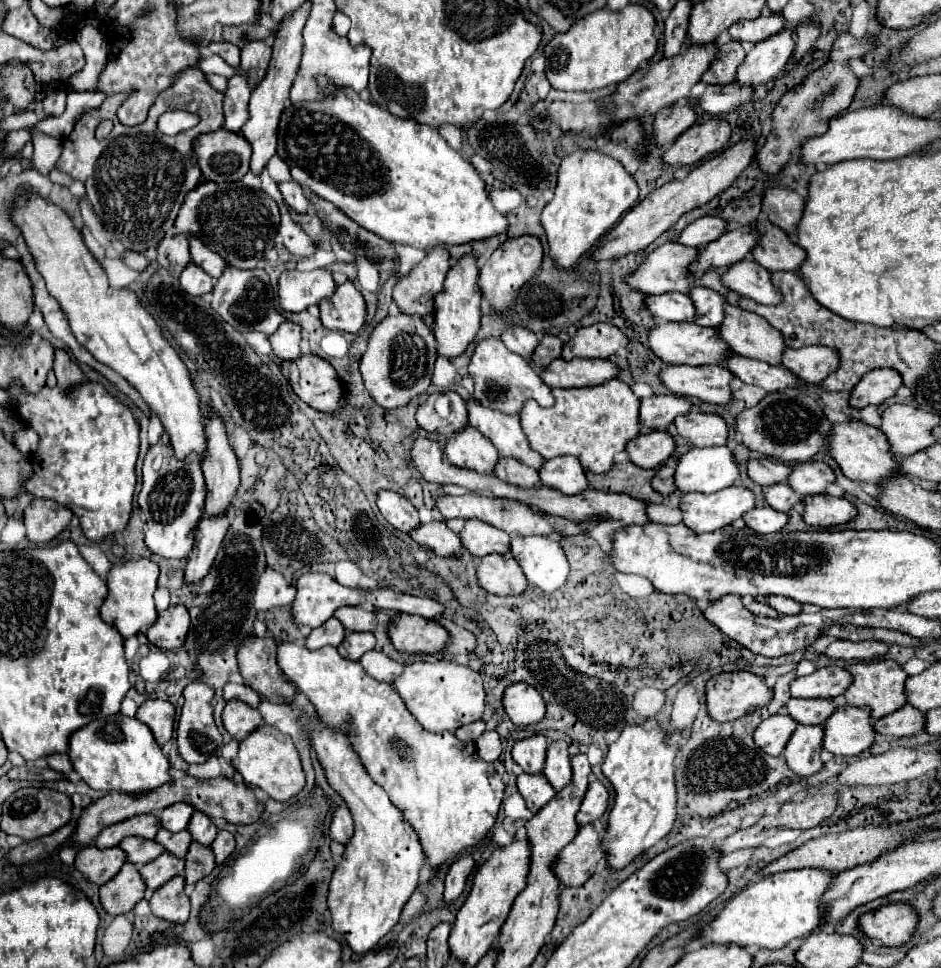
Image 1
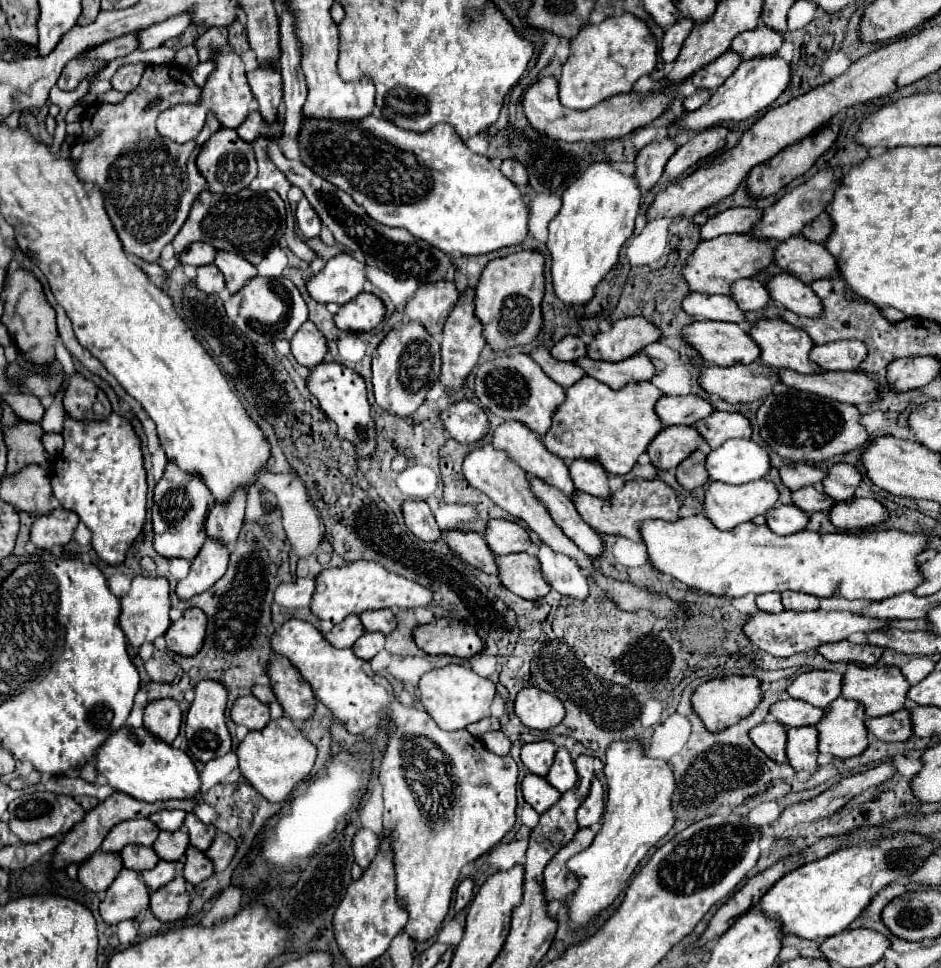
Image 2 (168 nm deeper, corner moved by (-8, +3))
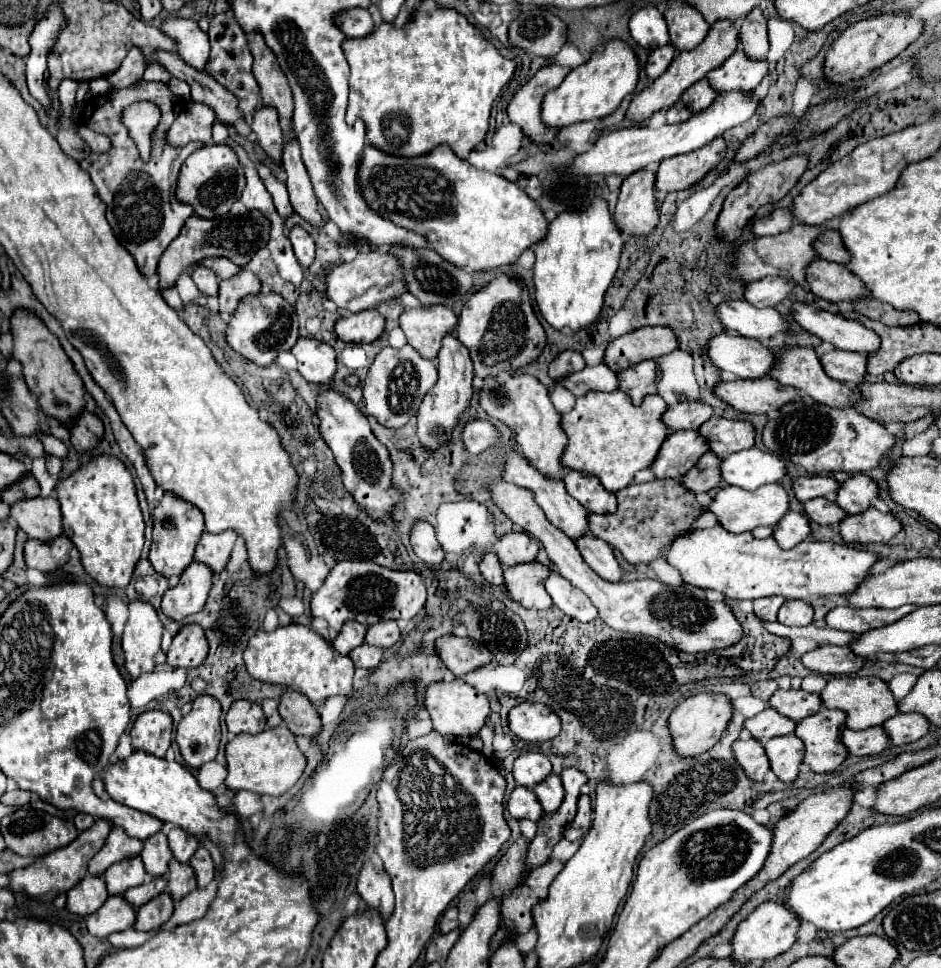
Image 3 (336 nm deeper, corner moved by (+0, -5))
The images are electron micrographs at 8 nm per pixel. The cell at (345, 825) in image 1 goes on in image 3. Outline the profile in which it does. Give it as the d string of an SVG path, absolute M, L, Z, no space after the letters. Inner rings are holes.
M370 861L360 871L358 893L368 903L368 907L380 911L384 921L394 911L394 893L390 877L384 871L376 871Z

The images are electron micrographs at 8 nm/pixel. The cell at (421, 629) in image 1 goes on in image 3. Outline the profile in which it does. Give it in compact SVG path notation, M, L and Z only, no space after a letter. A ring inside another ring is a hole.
M446 635L436 641L436 649L444 665L456 675L462 677L474 669L480 669L492 661L492 653L474 639L462 639L456 635Z

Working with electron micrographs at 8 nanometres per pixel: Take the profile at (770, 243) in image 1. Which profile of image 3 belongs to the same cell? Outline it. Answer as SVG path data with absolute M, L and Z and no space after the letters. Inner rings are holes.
M816 259L808 265L806 279L816 297L832 303L838 301L852 303L856 299L870 295L866 285L862 285L862 279L850 273L850 269L824 259Z

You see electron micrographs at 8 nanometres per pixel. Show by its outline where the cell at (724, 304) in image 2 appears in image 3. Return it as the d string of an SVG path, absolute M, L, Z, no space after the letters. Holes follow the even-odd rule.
M724 301L718 307L718 317L730 333L754 337L760 341L772 339L776 333L788 333L790 325L774 307L758 309L748 301Z

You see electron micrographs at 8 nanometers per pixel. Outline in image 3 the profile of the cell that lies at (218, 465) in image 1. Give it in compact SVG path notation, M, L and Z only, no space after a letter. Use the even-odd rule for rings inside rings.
M224 531L224 533L218 533L218 535L204 533L198 547L196 547L194 561L204 563L206 567L210 567L214 577L218 577L220 571L226 567L228 559L230 559L234 543L236 543L234 531Z

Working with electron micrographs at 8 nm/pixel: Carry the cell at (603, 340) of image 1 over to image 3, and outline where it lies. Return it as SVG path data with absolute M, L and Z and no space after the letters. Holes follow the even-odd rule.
M640 327L614 339L606 349L604 363L614 371L624 371L646 359L662 357L678 349L678 337L670 327Z

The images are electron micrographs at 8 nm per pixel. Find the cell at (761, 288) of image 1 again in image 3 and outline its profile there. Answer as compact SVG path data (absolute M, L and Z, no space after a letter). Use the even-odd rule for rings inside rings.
M794 303L792 317L798 325L818 335L834 349L858 351L858 353L874 353L880 349L880 337L874 331L866 329L858 321L850 321L840 315L832 315L828 311L816 309L814 305Z

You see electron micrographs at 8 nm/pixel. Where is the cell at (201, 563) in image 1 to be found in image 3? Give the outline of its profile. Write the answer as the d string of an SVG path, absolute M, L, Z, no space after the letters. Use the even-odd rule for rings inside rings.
M192 561L182 573L180 583L164 593L162 613L168 619L182 621L184 617L202 611L212 587L212 579L214 575L210 573L210 569L206 569L206 565Z

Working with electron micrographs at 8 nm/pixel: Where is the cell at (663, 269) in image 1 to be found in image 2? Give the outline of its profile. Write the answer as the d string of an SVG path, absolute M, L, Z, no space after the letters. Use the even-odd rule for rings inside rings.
M720 235L710 241L698 243L698 247L682 265L682 277L692 293L726 295L734 281L742 277L752 277L756 271L762 271L772 261L772 253L774 247L770 241L758 241L748 235Z

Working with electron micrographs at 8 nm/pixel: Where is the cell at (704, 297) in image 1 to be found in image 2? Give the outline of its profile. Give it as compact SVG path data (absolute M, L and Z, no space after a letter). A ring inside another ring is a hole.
M738 279L730 289L730 297L734 297L738 309L744 309L744 313L758 311L770 301L764 283L754 279Z

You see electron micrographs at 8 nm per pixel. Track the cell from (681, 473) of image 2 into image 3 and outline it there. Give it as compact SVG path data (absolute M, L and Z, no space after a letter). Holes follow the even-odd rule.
M710 451L698 461L698 465L694 465L682 479L682 485L692 489L694 493L704 493L704 491L712 491L720 485L722 481L722 473L718 469L718 465L722 463L722 459L718 455L712 455Z

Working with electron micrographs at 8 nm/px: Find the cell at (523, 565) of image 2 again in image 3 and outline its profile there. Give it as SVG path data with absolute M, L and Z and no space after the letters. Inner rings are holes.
M536 561L504 567L508 595L526 609L550 609L554 603L544 589L544 581L550 573L550 567Z

